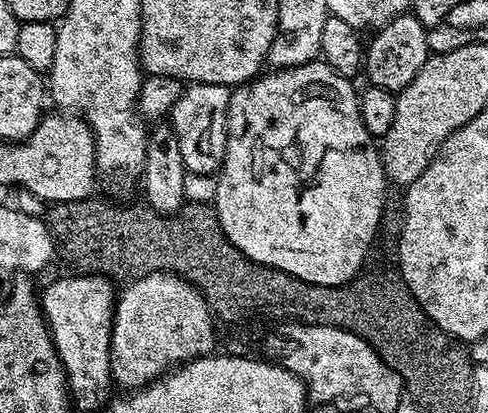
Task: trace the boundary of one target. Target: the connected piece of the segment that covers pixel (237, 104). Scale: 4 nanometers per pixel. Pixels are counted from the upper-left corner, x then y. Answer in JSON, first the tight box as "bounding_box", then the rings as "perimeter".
{"bounding_box":[212,60,388,286],"perimeter":[[[315,60],[270,70],[230,95],[226,151],[222,169],[216,175],[212,203],[222,231],[244,256],[304,280],[309,286],[344,286],[353,282],[363,269],[374,237],[380,234],[388,179],[379,147],[364,128],[354,85],[327,62]]]}

